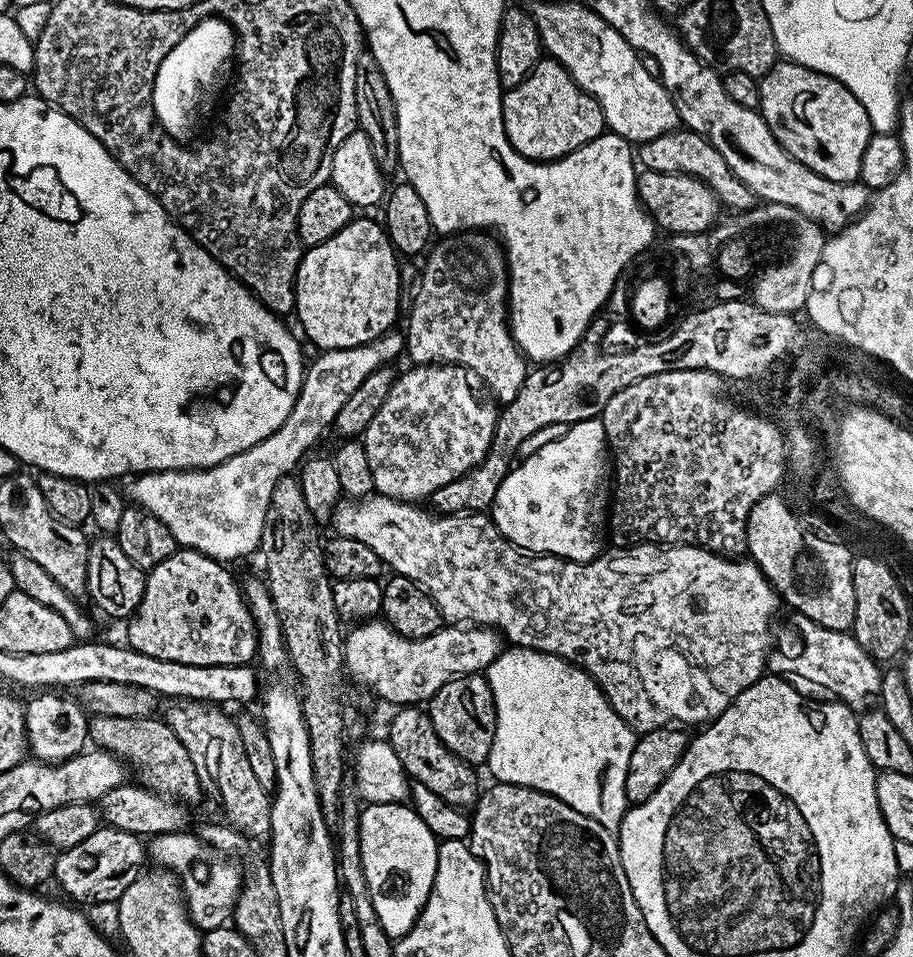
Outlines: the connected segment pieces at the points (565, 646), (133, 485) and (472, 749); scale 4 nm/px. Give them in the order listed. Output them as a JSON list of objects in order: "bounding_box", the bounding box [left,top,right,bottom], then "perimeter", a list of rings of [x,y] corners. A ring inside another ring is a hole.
[{"bounding_box":[330,494,782,734],"perimeter":[[[369,494],[360,499],[345,499],[343,502],[340,502],[335,507],[335,512],[332,513],[330,519],[331,526],[336,527],[334,529],[335,535],[345,536],[346,538],[358,538],[358,542],[366,542],[366,546],[370,546],[370,550],[374,550],[374,554],[378,554],[378,558],[384,560],[385,565],[395,575],[405,576],[410,578],[415,582],[418,587],[423,588],[425,592],[428,593],[433,602],[436,604],[437,610],[439,610],[441,617],[448,622],[471,622],[476,626],[483,626],[485,628],[495,628],[497,632],[501,633],[503,639],[507,641],[509,645],[515,646],[517,648],[533,648],[539,652],[549,652],[555,656],[560,656],[563,660],[571,660],[573,664],[583,668],[585,672],[591,676],[592,680],[604,691],[604,697],[610,702],[610,706],[618,714],[618,718],[625,720],[627,724],[632,728],[632,731],[637,734],[643,734],[654,730],[658,727],[658,720],[656,720],[656,708],[664,716],[669,716],[669,721],[675,722],[680,726],[688,726],[684,724],[700,724],[696,726],[704,726],[717,718],[724,713],[734,702],[734,698],[738,698],[738,694],[742,694],[742,690],[746,690],[751,686],[755,680],[759,680],[761,676],[765,675],[766,668],[764,668],[764,663],[768,660],[768,647],[772,644],[772,619],[776,616],[776,611],[779,608],[782,608],[782,601],[779,596],[776,595],[776,591],[772,588],[771,582],[768,581],[766,577],[762,574],[762,570],[753,562],[750,558],[729,558],[727,556],[721,556],[719,552],[712,552],[708,548],[700,548],[697,544],[670,544],[665,546],[660,542],[641,542],[638,544],[633,544],[631,546],[616,546],[611,550],[613,552],[608,552],[608,550],[601,551],[599,556],[594,556],[588,559],[585,559],[581,562],[576,558],[561,558],[558,556],[546,556],[543,554],[529,554],[527,551],[521,550],[516,547],[512,541],[504,537],[504,533],[498,530],[495,519],[491,515],[482,513],[482,512],[465,512],[458,516],[445,516],[443,514],[433,514],[424,509],[424,506],[421,506],[416,502],[405,502],[403,500],[391,500],[389,496],[382,496],[379,494]]]},{"bounding_box":[127,332,405,562],"perimeter":[[[386,332],[377,340],[371,340],[370,343],[357,348],[329,348],[321,351],[320,357],[313,364],[311,361],[307,365],[300,393],[286,422],[282,422],[282,426],[277,432],[270,434],[270,438],[250,446],[250,450],[242,454],[234,454],[234,458],[215,464],[212,468],[194,468],[182,472],[150,471],[133,475],[127,481],[127,499],[135,507],[145,508],[147,512],[154,514],[154,518],[158,518],[158,522],[162,522],[169,528],[170,534],[174,534],[180,548],[192,548],[196,552],[206,554],[212,560],[221,562],[229,562],[228,560],[236,560],[239,556],[255,553],[260,546],[263,522],[266,521],[266,512],[270,506],[275,483],[291,473],[315,449],[312,447],[323,438],[324,431],[327,428],[329,431],[335,425],[338,410],[342,410],[346,398],[350,398],[350,394],[354,394],[354,390],[358,390],[358,386],[362,386],[362,382],[370,378],[374,370],[391,365],[392,359],[399,352],[401,355],[405,351],[405,337],[401,333],[399,336],[398,332]]]},{"bounding_box":[426,675,496,765],"perimeter":[[[487,675],[459,676],[446,682],[446,686],[442,686],[442,690],[438,690],[427,701],[426,711],[434,726],[434,734],[442,738],[446,750],[450,750],[467,764],[487,765],[490,746],[496,733],[496,707]]]}]

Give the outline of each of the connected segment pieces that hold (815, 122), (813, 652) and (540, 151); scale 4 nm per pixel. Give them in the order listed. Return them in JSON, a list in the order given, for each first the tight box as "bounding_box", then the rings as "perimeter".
[{"bounding_box":[759,58,874,184],"perimeter":[[[784,58],[773,68],[759,77],[760,81],[760,106],[759,113],[763,116],[766,126],[778,138],[778,142],[792,155],[794,160],[802,162],[814,174],[822,174],[822,178],[830,178],[830,182],[846,182],[851,184],[859,181],[862,170],[862,158],[866,154],[866,146],[874,135],[872,123],[866,114],[866,106],[850,94],[850,90],[833,76],[810,70],[801,64],[794,64]]]},{"bounding_box":[792,615,882,714],"perimeter":[[[801,615],[795,619],[796,632],[800,635],[800,653],[792,660],[792,672],[797,676],[795,679],[809,680],[810,683],[833,692],[828,694],[845,704],[851,712],[863,714],[877,707],[882,690],[881,665],[870,654],[866,654],[862,646],[858,646],[851,631],[826,630],[826,626],[818,626],[818,622]]]},{"bounding_box":[502,58,606,160],"perimeter":[[[541,58],[531,74],[518,86],[507,89],[502,99],[506,138],[528,160],[561,160],[606,130],[599,102],[582,91],[572,75],[551,58]]]}]

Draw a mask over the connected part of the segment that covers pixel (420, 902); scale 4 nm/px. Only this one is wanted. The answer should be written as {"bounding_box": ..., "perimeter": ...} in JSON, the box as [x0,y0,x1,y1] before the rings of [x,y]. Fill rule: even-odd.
{"bounding_box":[360,804,440,938],"perimeter":[[[368,804],[360,813],[360,854],[362,870],[366,874],[366,886],[374,914],[378,914],[378,923],[386,934],[399,938],[407,934],[414,926],[418,914],[426,906],[430,890],[434,886],[438,850],[440,845],[436,835],[418,818],[415,808],[402,804]]]}

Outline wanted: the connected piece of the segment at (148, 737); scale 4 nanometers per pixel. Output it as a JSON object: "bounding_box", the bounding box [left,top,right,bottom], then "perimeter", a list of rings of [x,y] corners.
{"bounding_box":[88,716,202,802],"perimeter":[[[97,716],[88,722],[91,743],[97,749],[111,752],[123,760],[129,769],[136,771],[135,778],[149,791],[177,802],[196,800],[202,796],[200,779],[186,754],[186,746],[178,742],[178,734],[163,719],[152,716]]]}

